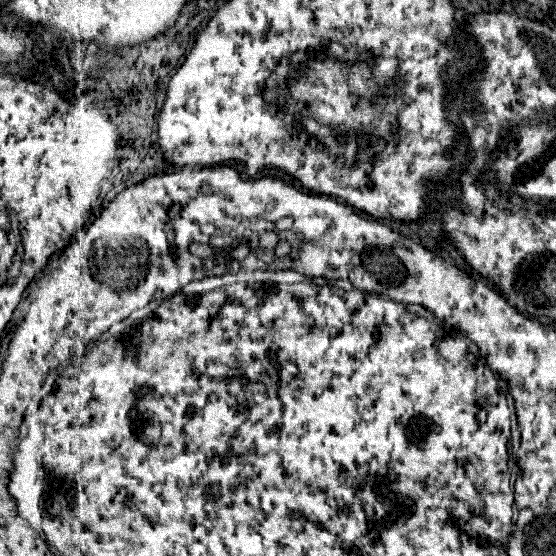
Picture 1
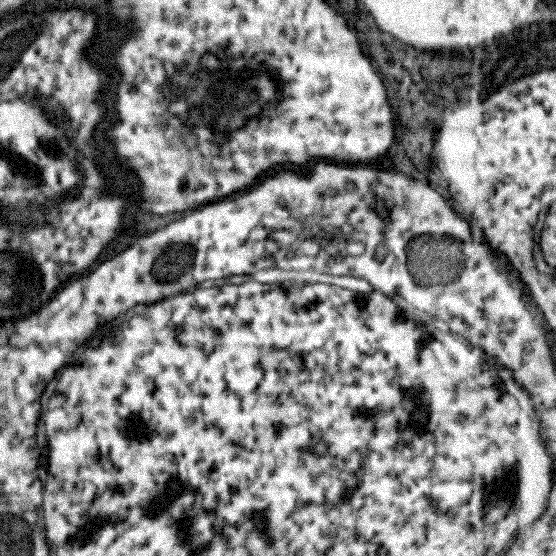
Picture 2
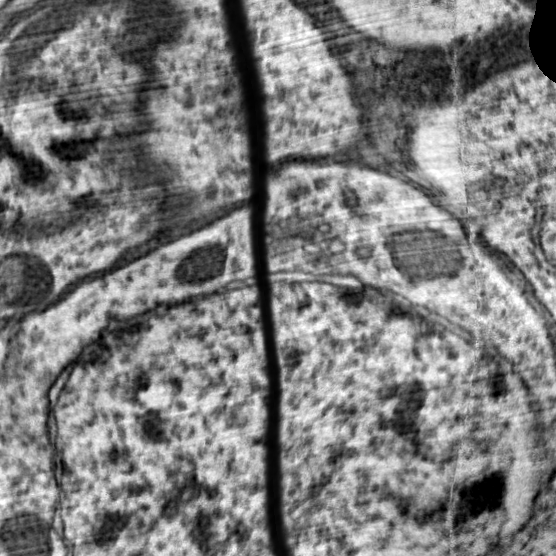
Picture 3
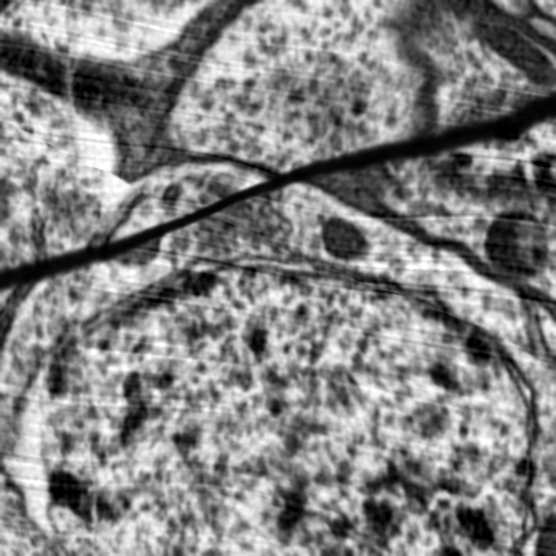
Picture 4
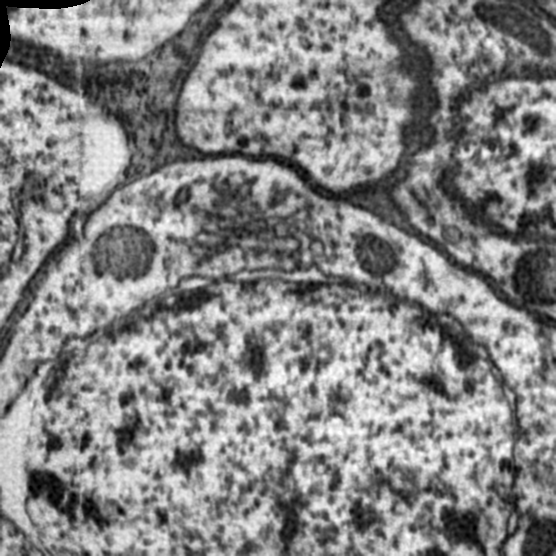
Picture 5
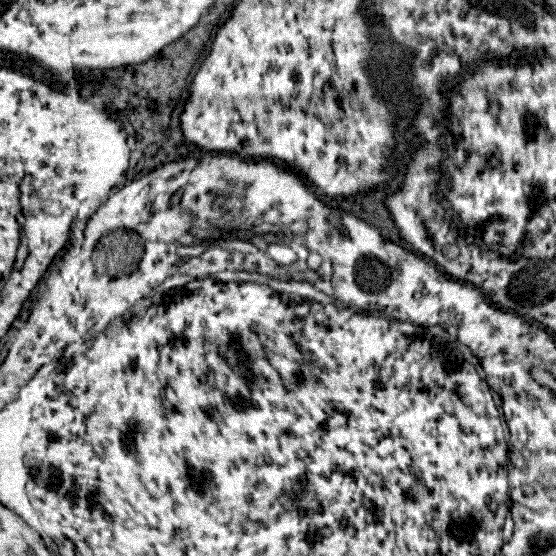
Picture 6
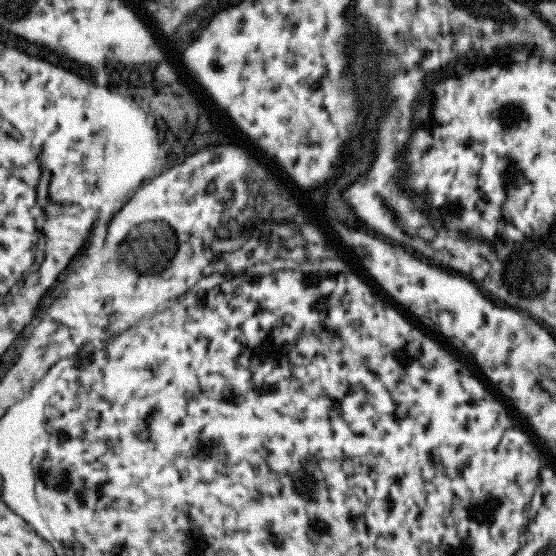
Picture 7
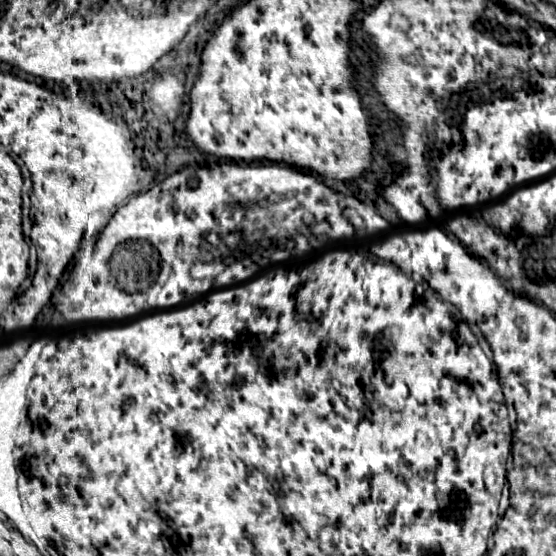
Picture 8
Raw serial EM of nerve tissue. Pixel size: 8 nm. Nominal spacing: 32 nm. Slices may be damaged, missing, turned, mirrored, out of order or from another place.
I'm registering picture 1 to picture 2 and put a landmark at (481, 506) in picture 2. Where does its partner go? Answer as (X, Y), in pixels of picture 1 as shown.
(74, 506)

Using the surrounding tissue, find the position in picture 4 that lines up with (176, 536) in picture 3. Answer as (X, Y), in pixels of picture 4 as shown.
(411, 531)

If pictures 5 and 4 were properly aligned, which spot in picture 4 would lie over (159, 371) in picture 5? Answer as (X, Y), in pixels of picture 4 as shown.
(163, 355)

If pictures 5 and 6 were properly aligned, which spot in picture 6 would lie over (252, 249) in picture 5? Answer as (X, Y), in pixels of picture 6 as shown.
(238, 253)

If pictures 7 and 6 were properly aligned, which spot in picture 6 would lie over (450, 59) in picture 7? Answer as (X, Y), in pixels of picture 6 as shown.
(463, 56)

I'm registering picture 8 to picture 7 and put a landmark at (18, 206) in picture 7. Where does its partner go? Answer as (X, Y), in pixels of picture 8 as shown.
(6, 212)

